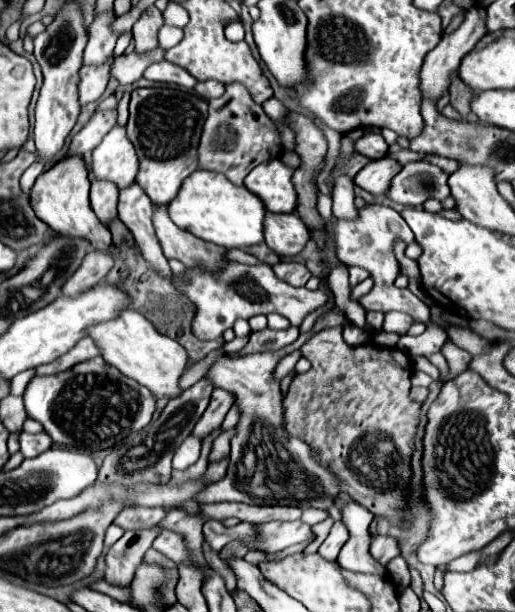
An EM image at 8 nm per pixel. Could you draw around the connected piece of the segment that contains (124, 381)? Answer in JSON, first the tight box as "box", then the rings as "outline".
{"box":[23,356,155,452],"outline":[[[101,356],[55,376],[31,378],[23,400],[27,414],[43,424],[53,442],[87,452],[113,448],[131,432],[145,428],[155,412],[153,394],[139,382],[123,376]]]}

